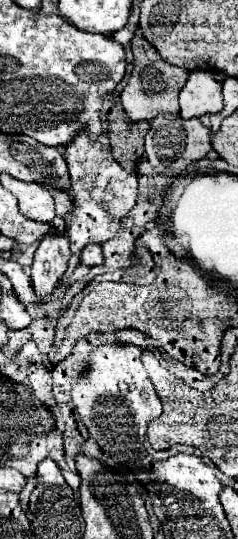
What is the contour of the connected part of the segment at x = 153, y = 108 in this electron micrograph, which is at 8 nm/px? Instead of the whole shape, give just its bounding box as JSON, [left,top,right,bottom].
[121,32,189,120]

